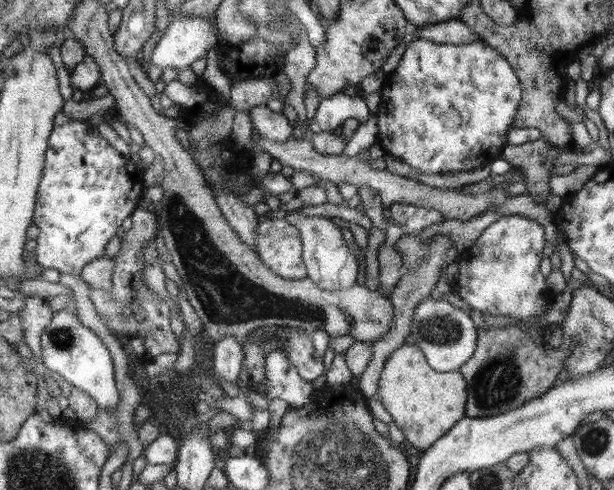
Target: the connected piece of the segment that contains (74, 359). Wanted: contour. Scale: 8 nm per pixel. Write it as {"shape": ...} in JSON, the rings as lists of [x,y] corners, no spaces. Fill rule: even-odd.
{"shape":[[[61,310],[53,315],[50,324],[42,331],[42,362],[52,373],[58,373],[72,387],[86,392],[100,409],[113,413],[120,404],[120,393],[114,373],[114,363],[102,339],[86,328],[77,314]]]}

